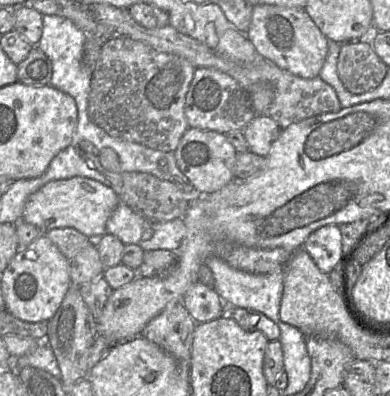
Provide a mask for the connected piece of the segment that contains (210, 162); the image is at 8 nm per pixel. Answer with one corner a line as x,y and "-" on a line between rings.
188,128
180,139
174,155
180,171
202,195
213,194
234,180
237,152
223,134

